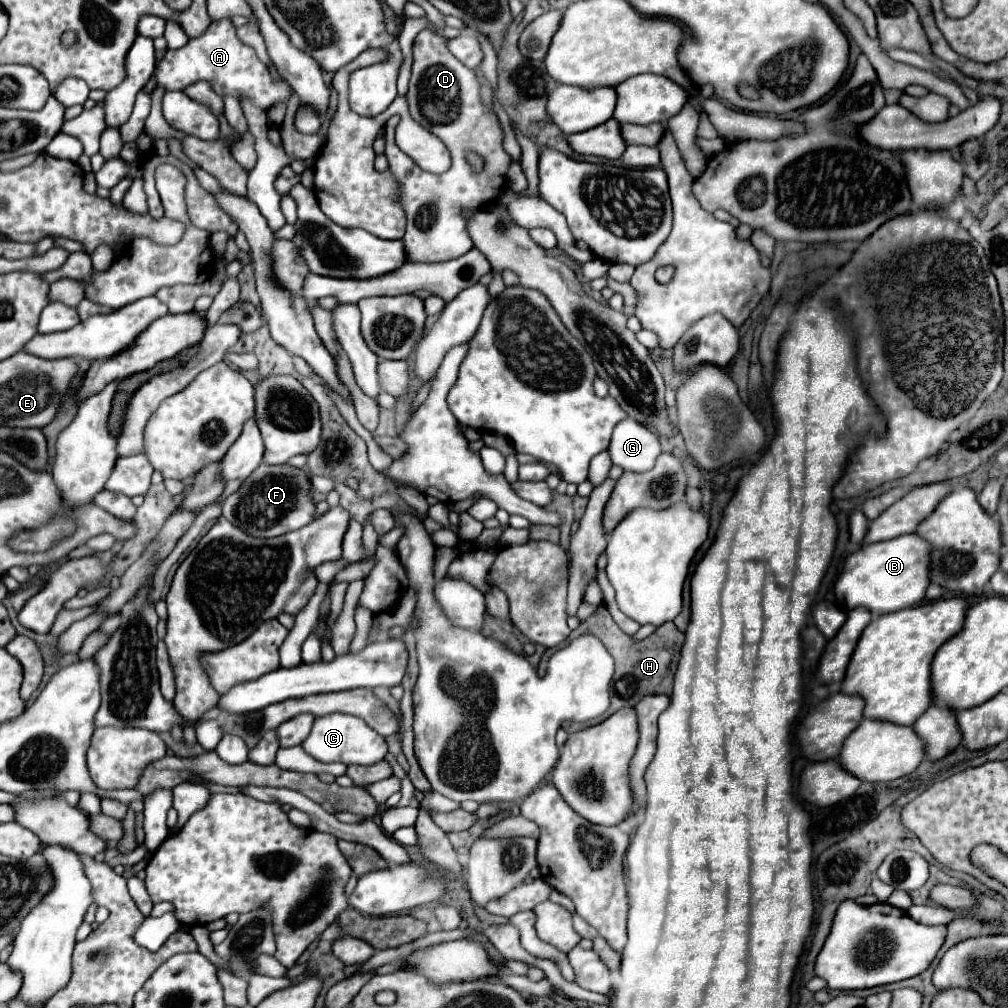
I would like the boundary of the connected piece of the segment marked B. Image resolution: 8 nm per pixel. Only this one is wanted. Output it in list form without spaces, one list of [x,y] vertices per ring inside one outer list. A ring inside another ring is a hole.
[[[915,533],[863,545],[859,551],[847,557],[845,567],[835,583],[835,595],[845,609],[867,607],[873,615],[893,613],[925,599],[925,591],[931,583],[929,565],[931,545]]]

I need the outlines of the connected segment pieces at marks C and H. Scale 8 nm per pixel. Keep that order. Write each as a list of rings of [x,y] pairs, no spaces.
[[[331,713],[325,717],[317,717],[313,723],[313,729],[309,737],[303,741],[303,749],[307,755],[315,757],[321,763],[345,763],[345,765],[373,765],[381,761],[387,755],[387,743],[385,739],[373,731],[365,721],[353,715],[341,715],[341,713]]]
[[[605,605],[597,607],[597,613],[593,613],[587,621],[583,621],[577,629],[577,635],[589,633],[593,631],[593,635],[609,649],[611,657],[615,659],[615,675],[613,675],[613,693],[611,693],[611,707],[603,717],[613,715],[615,711],[619,711],[621,707],[635,707],[637,701],[641,701],[641,697],[645,695],[653,695],[653,693],[665,693],[671,695],[671,687],[673,687],[673,673],[677,667],[677,659],[679,659],[679,649],[683,645],[681,633],[677,633],[677,627],[673,623],[663,623],[655,629],[653,635],[649,635],[647,639],[635,643],[631,641],[629,635],[625,635],[617,623],[613,621],[611,613],[607,611]]]

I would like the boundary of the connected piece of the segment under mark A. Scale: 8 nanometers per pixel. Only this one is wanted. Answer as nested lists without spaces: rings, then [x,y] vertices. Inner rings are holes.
[[[229,19],[213,21],[205,35],[197,39],[189,39],[189,43],[181,49],[167,49],[163,59],[155,69],[155,89],[163,87],[165,91],[181,91],[201,79],[209,81],[211,87],[219,95],[235,95],[249,97],[261,109],[271,109],[281,101],[289,101],[289,85],[285,81],[275,81],[269,75],[269,69],[259,61],[255,51],[241,43],[235,35],[235,25]]]

